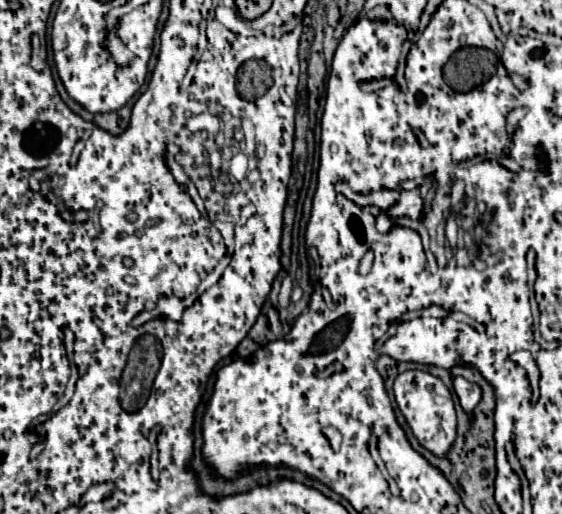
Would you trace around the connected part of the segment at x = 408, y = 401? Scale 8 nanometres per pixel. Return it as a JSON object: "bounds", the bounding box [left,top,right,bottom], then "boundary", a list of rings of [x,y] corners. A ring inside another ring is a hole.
{"bounds":[394,371,456,457],"boundary":[[[404,371],[394,381],[394,395],[402,415],[406,417],[420,445],[424,445],[428,451],[432,451],[438,457],[448,453],[448,449],[456,439],[456,411],[452,395],[448,387],[442,383],[442,379],[426,371]]]}

